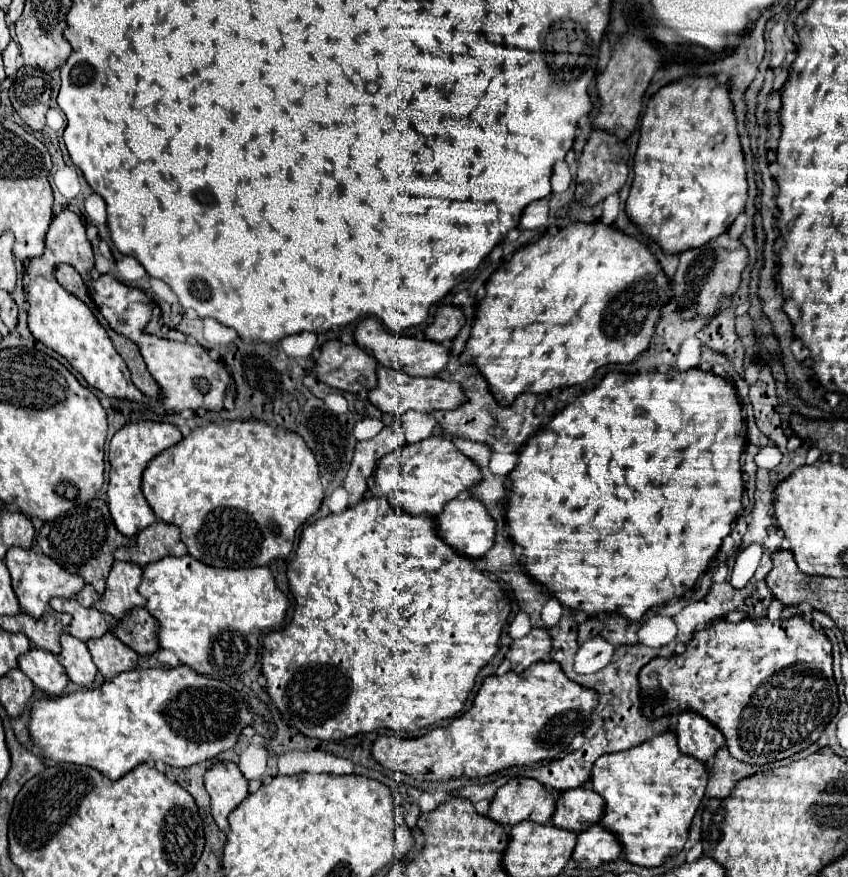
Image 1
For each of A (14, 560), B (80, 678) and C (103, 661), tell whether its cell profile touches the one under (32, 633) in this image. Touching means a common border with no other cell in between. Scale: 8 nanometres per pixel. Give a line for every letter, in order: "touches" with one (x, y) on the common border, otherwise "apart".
A: touches (33, 617)
B: touches (60, 642)
C: apart

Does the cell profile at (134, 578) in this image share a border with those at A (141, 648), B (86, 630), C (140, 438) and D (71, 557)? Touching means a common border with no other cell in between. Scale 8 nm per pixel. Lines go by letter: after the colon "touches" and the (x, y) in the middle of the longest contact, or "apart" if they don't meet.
A: touches (131, 611)
B: touches (99, 610)
C: apart
D: touches (106, 578)

